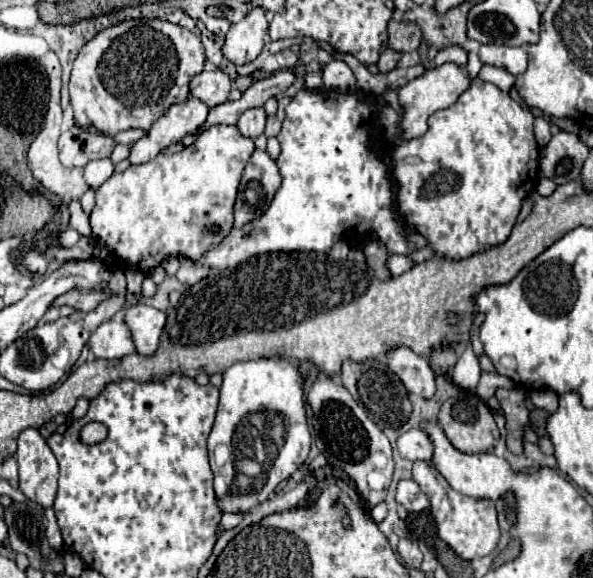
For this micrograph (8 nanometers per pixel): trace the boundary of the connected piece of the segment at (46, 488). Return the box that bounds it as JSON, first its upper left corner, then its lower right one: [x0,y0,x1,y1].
[18,428,58,508]

